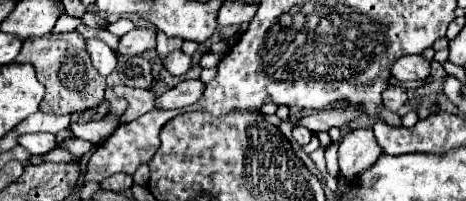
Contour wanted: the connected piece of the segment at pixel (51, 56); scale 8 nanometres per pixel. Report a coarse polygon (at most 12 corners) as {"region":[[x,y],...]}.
{"region":[[78,32],[22,44],[46,86],[42,112],[82,114],[104,100]]}

